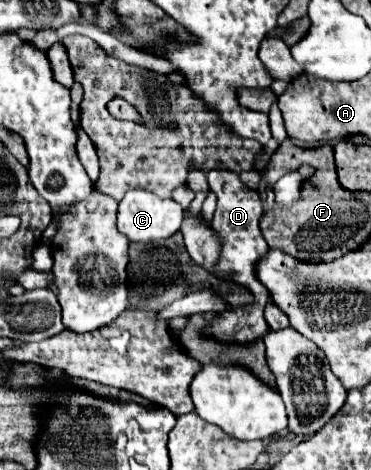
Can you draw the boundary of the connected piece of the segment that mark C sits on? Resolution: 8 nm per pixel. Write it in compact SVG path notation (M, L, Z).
M129 190L119 202L117 228L129 242L159 242L179 232L183 222L183 208L173 198L159 198L145 190Z

